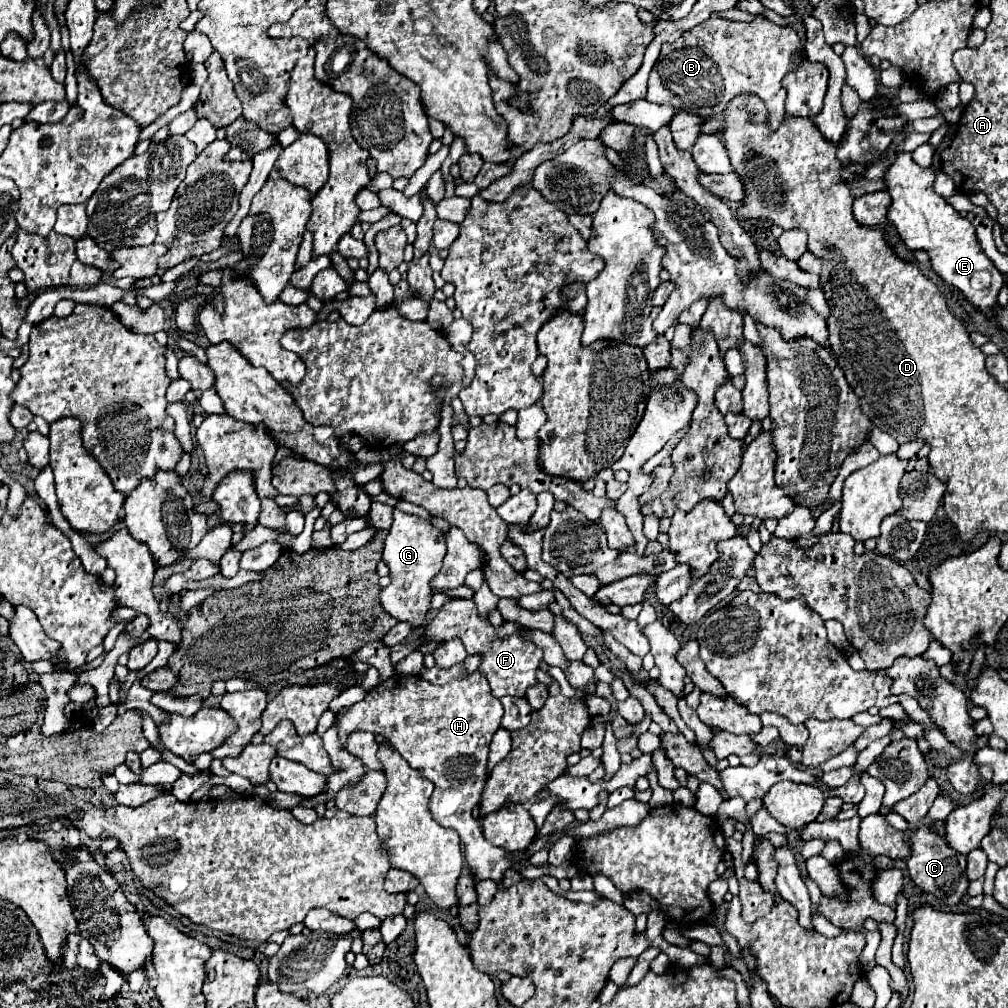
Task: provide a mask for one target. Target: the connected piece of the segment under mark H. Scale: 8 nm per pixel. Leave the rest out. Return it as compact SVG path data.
M475 671L475 673L461 673L461 677L457 677L457 679L451 679L449 683L445 683L445 685L433 685L433 683L429 683L429 681L425 681L425 679L419 679L419 677L405 677L405 675L393 675L393 677L389 677L387 681L381 681L375 689L371 689L369 693L367 693L367 697L363 699L363 701L359 701L359 703L355 703L355 705L351 705L349 707L349 711L347 713L343 713L343 715L339 715L337 717L337 725L339 725L339 737L341 737L341 743L343 743L343 747L345 747L345 739L347 739L347 735L351 733L351 731L369 731L369 733L379 733L379 735L383 735L391 745L395 745L397 747L397 751L409 761L409 765L411 767L415 767L415 769L419 769L421 773L423 773L423 777L427 777L433 785L435 785L435 791L433 791L433 795L431 795L431 801L429 801L429 809L431 809L431 815L433 815L433 819L439 823L439 825L443 825L443 827L449 827L449 829L455 829L457 833L459 833L459 837L461 837L461 843L465 845L465 859L467 859L467 863L469 863L469 869L473 871L473 875L477 877L477 879L493 879L493 881L499 881L501 877L503 877L503 871L505 869L509 869L511 865L513 865L513 861L507 861L505 859L505 855L507 855L507 851L501 851L497 845L491 845L485 837L483 837L483 831L481 831L481 825L479 825L479 821L475 821L473 817L471 817L471 811L473 811L473 807L477 807L479 803L481 803L481 795L483 795L483 787L485 787L485 781L487 781L487 763L489 763L489 743L491 743L491 737L493 737L493 733L499 729L499 723L501 723L501 717L503 717L503 705L499 703L499 699L495 699L493 695L491 695L491 687L489 687L489 683L487 683L487 679L483 677L483 675L479 675L479 671Z

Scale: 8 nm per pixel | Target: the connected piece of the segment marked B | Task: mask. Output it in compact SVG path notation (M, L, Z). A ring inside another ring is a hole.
M709 17L705 23L693 27L691 31L685 31L677 41L661 45L661 55L649 75L649 91L645 99L705 117L709 109L715 107L719 115L727 107L727 101L739 93L759 93L769 111L769 127L775 131L785 119L785 91L781 87L781 79L787 75L787 71L791 71L791 57L797 49L803 49L797 33L791 27L781 27L765 17L757 17L751 23Z

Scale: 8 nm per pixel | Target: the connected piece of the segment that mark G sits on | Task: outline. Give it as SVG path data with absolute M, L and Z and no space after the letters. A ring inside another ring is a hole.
M395 509L393 525L383 549L383 561L391 569L391 585L381 591L381 605L389 615L399 621L409 621L413 627L423 625L433 599L431 581L441 569L443 551L445 547L439 539L439 529L435 529L431 523L423 523L423 519L417 519L415 515L407 515Z

